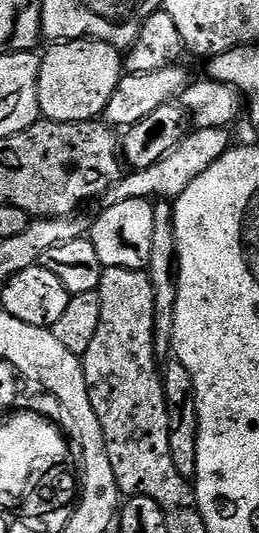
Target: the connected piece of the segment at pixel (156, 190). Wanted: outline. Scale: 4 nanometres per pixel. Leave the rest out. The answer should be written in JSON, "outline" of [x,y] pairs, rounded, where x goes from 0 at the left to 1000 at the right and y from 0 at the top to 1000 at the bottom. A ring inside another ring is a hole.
{"outline":[[[749,240],[722,246],[710,261],[668,278],[618,304],[571,311],[537,323],[502,319],[425,351],[402,370],[405,386],[448,386],[448,379],[494,379],[510,371],[591,377],[598,371],[683,371],[726,353],[741,334],[788,326],[834,296],[892,276],[892,250],[869,240]]]}

